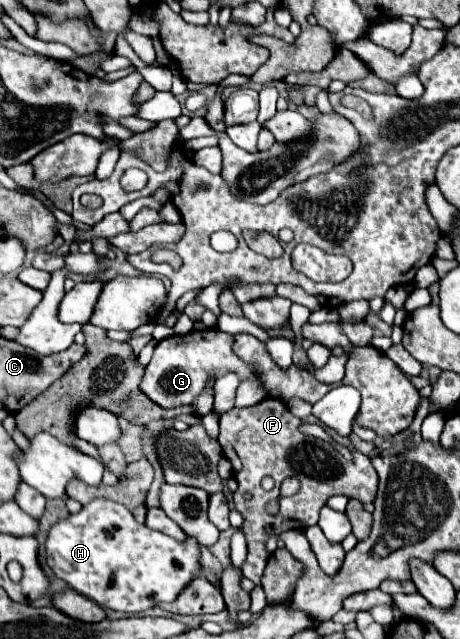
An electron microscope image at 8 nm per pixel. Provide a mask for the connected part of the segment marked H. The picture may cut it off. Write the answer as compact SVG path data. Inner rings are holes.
M103 499L55 523L45 549L57 577L97 605L125 613L141 613L163 601L175 601L193 579L203 577L201 545L195 537L177 541L137 523L125 505Z

